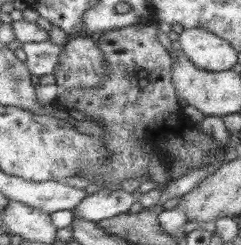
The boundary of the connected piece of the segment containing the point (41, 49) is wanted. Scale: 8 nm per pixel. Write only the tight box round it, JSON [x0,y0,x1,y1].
[21,41,64,76]

